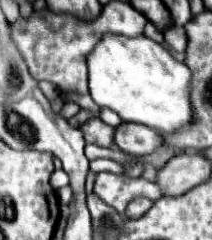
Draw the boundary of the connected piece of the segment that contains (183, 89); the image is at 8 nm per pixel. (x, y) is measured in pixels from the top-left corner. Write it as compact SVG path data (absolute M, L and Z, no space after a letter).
M106 34L100 46L88 56L88 78L92 100L100 108L114 110L124 122L150 126L160 134L174 134L192 124L190 68L174 60L158 42L146 36L126 38Z

